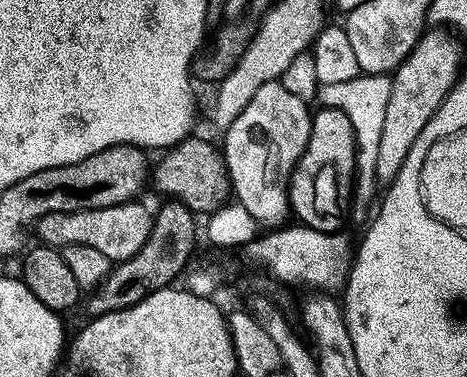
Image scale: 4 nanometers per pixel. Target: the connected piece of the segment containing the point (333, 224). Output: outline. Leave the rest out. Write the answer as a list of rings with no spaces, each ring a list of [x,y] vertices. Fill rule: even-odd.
[[[323,105],[321,109],[313,111],[308,144],[290,174],[290,208],[301,225],[321,233],[336,234],[343,229],[342,221],[352,207],[358,145],[352,120],[348,120],[341,108]]]

